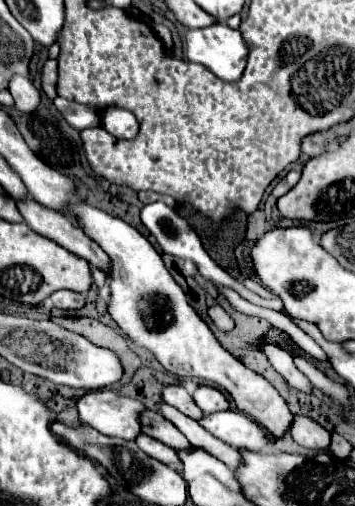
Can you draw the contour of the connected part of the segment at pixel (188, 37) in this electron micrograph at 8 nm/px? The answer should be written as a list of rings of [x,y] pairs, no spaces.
[[[215,23],[205,29],[189,29],[185,35],[184,55],[187,61],[205,65],[211,73],[215,73],[223,81],[239,81],[245,71],[247,61],[247,43],[243,41],[237,29],[231,29],[223,23]]]

